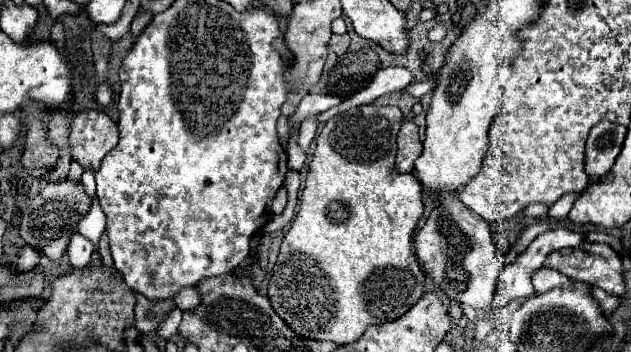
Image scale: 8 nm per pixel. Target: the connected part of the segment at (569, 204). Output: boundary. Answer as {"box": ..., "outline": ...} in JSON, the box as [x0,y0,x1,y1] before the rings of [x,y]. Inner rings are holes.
{"box":[549,192,581,220],"outline":[[[581,192],[563,194],[563,196],[549,208],[549,218],[553,218],[553,220],[563,220],[563,218],[567,218],[567,214],[569,214],[569,210],[573,208],[575,198],[577,198],[579,194],[581,194]]]}

